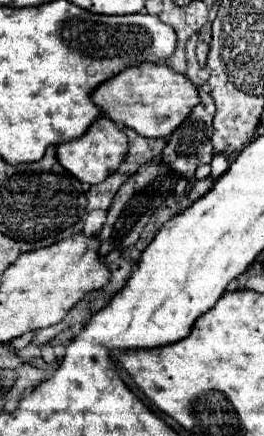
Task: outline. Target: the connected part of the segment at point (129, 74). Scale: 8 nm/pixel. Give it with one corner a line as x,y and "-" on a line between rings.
166,63
130,67
118,73
118,77
102,83
92,97
94,103
102,107
106,117
110,117
114,123
124,123
144,137
170,137
200,103
196,85
186,75
172,71

